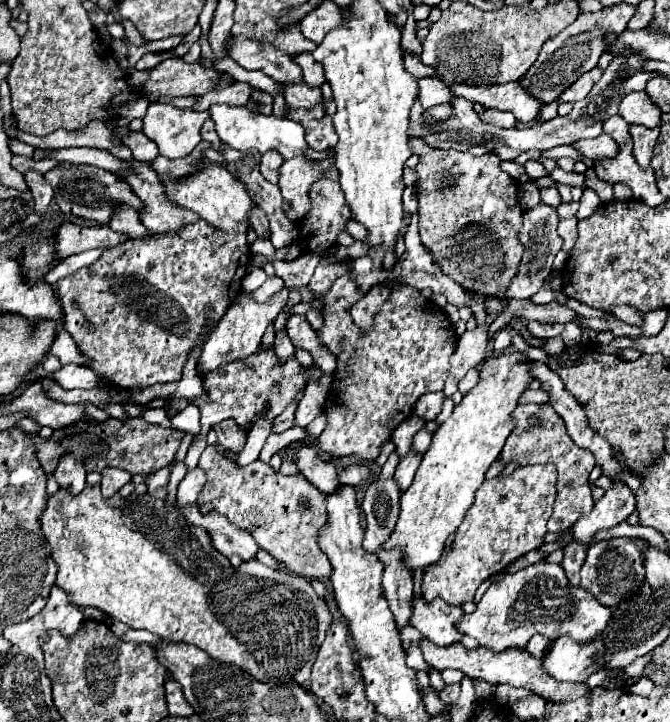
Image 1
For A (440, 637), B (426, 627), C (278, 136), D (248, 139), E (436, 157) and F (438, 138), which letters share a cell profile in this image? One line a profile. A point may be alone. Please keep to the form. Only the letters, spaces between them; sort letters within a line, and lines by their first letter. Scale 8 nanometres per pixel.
A B
C D
E
F

